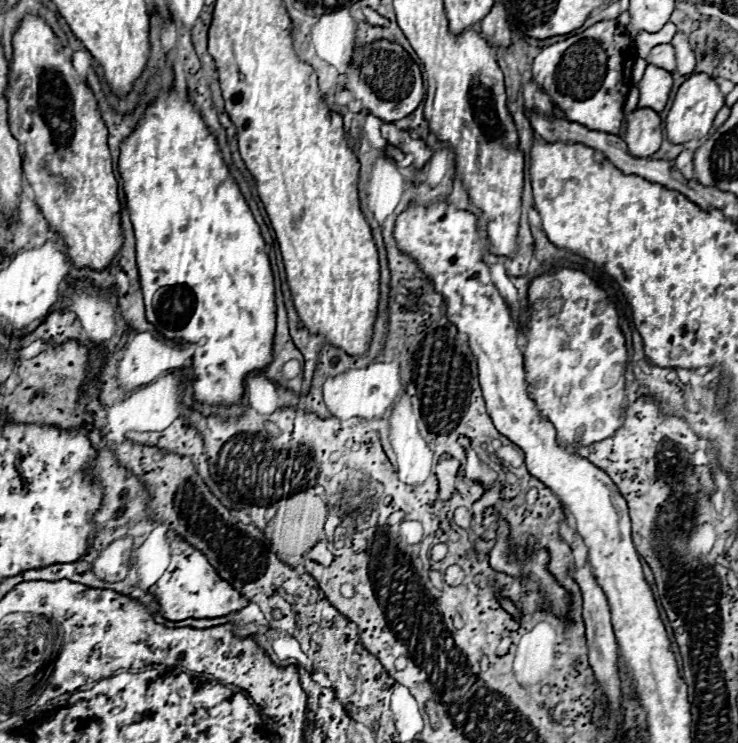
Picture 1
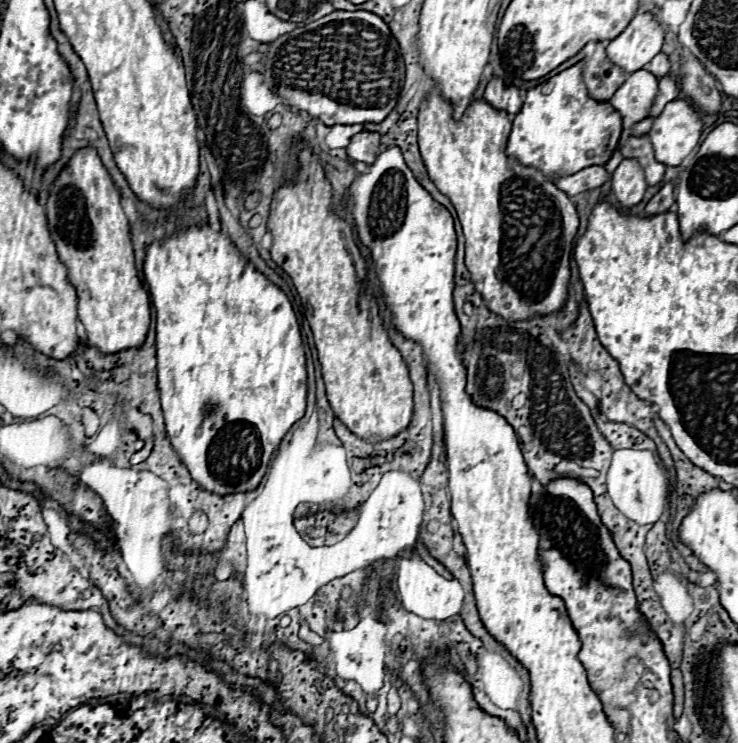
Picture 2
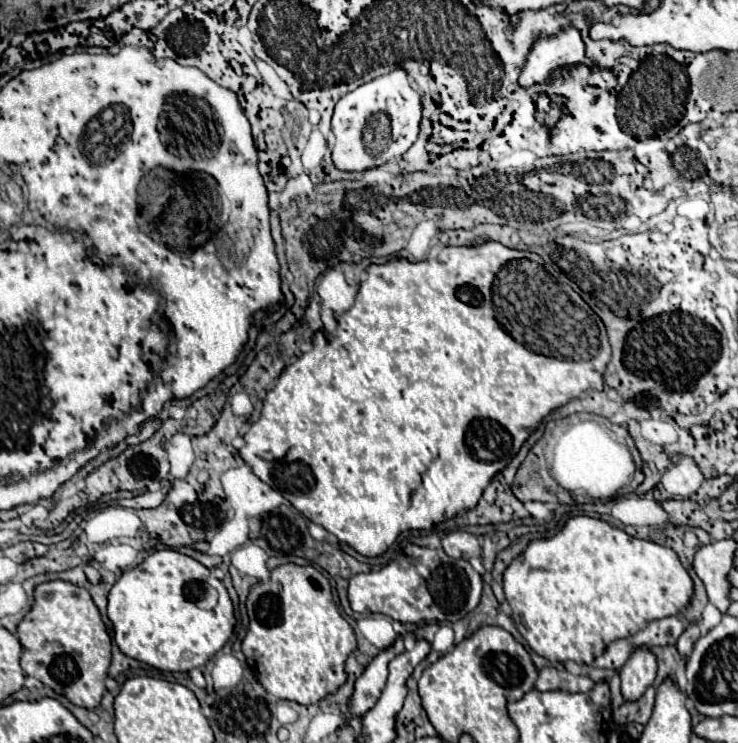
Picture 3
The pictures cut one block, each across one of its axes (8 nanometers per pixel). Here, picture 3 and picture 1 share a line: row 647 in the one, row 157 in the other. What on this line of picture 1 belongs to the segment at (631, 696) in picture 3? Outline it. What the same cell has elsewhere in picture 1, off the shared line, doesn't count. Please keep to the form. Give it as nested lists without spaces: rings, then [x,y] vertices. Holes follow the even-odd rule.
[[[636,108],[626,116],[628,130],[624,142],[632,156],[652,156],[662,144],[662,120],[650,108]]]

